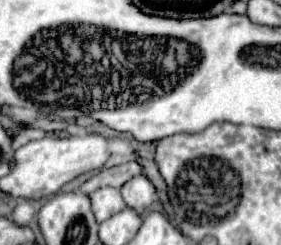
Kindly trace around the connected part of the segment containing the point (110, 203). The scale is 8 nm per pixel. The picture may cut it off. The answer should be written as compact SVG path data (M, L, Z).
M100 187L98 191L94 191L90 195L90 199L92 199L92 211L94 211L98 223L106 221L110 215L114 215L126 207L126 203L120 195L120 189L114 189L114 187Z

